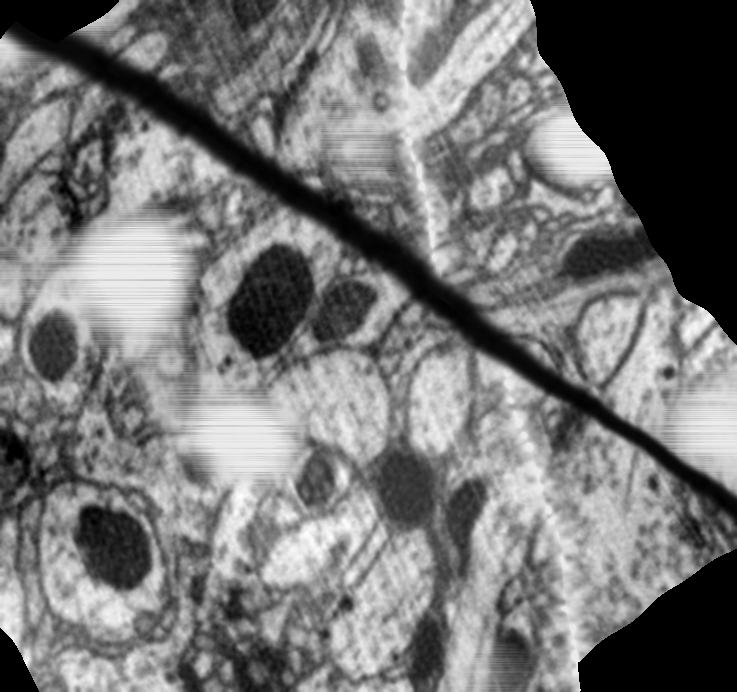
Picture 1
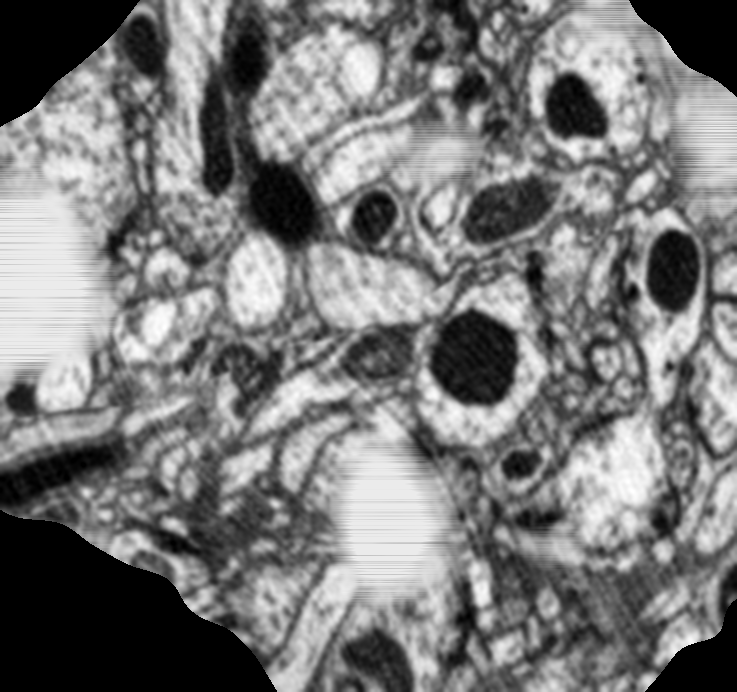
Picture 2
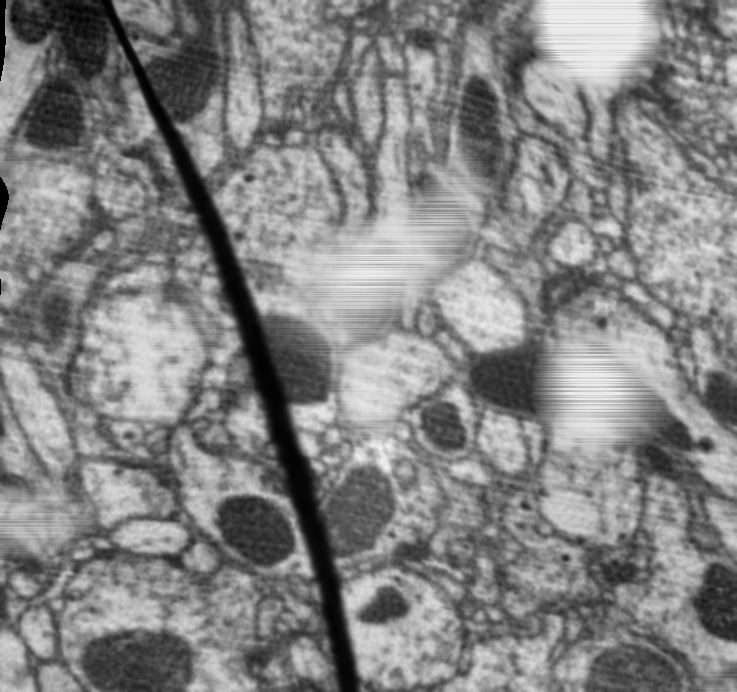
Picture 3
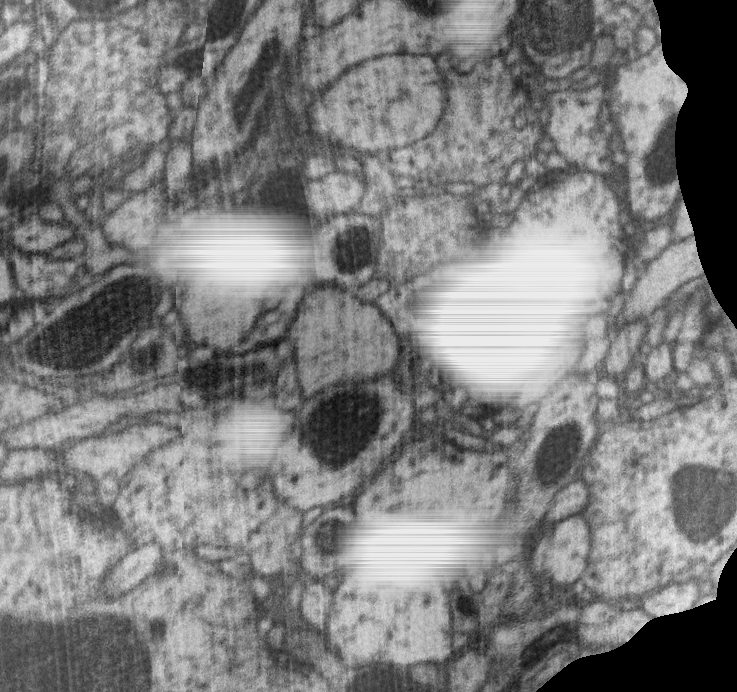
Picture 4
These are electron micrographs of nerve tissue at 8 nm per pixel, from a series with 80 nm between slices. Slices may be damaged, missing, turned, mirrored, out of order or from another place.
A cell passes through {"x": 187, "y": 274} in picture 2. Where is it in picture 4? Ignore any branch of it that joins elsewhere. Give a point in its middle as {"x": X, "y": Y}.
{"x": 132, "y": 224}

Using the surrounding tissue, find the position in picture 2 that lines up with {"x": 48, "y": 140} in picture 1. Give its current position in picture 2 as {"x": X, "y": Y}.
{"x": 722, "y": 490}

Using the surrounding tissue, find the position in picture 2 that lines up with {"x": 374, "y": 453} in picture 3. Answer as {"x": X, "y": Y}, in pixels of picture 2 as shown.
{"x": 446, "y": 248}

